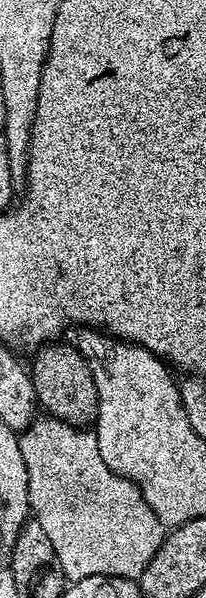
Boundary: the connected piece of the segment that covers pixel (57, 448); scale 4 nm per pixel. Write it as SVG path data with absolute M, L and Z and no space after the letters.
M38 417L19 434L20 453L28 465L28 497L33 518L40 521L67 580L73 581L97 575L115 575L137 580L144 573L148 561L162 547L164 525L152 513L148 501L132 481L112 473L100 457L100 445L93 430L74 427L53 417Z

